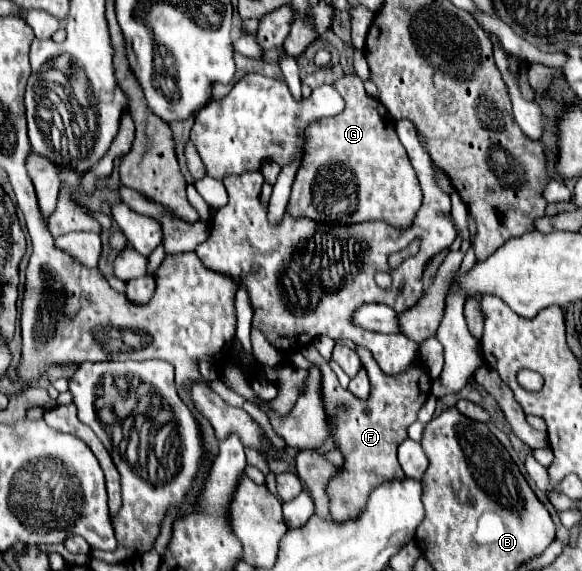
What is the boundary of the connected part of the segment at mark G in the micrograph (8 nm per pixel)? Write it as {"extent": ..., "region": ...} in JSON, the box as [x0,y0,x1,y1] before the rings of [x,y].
{"extent":[287,75,423,231],"region":[[[345,75],[333,85],[345,99],[347,107],[341,117],[329,121],[321,119],[307,129],[307,159],[303,159],[303,167],[297,171],[291,187],[291,197],[287,203],[289,215],[295,219],[307,217],[317,223],[341,223],[341,225],[383,221],[401,231],[409,229],[423,203],[423,193],[417,175],[407,159],[407,153],[399,143],[393,119],[389,119],[387,109],[383,107],[383,103],[379,103],[379,99],[373,99],[365,93],[363,81],[357,75]]]}

